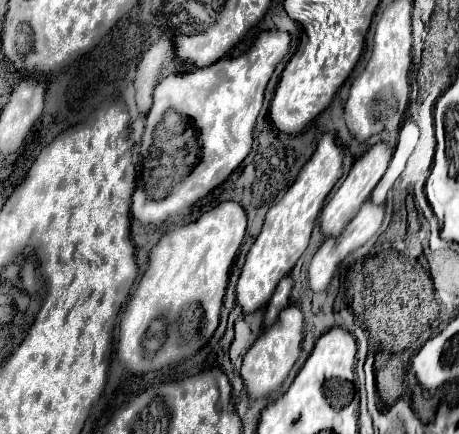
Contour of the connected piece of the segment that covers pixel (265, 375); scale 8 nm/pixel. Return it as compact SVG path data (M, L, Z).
M288 305L278 321L264 329L264 333L254 341L254 345L246 351L244 355L244 365L242 365L242 379L244 379L244 387L248 391L248 395L252 397L264 397L272 391L276 391L282 381L288 377L292 365L298 361L300 357L300 345L304 339L304 313L298 305Z

